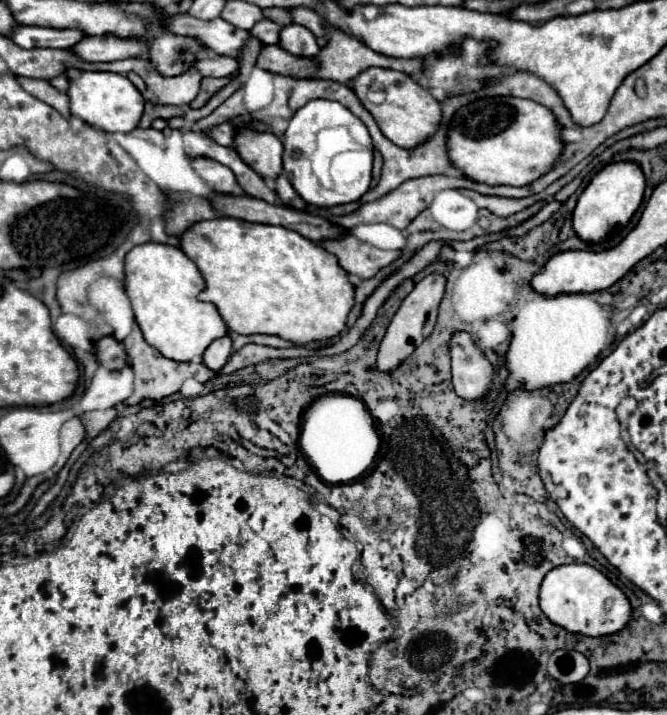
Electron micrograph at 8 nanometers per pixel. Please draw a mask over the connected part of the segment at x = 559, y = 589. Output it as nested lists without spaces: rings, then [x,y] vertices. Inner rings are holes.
[[[585,563],[559,565],[551,569],[541,583],[539,603],[549,621],[571,633],[581,633],[589,637],[617,633],[631,619],[631,605],[623,591],[615,587],[601,571]]]

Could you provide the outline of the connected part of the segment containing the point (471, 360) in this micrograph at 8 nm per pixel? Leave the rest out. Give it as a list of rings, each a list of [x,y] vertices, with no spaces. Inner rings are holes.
[[[455,333],[449,341],[453,385],[459,397],[479,399],[485,397],[493,381],[493,365],[473,343],[469,333]]]

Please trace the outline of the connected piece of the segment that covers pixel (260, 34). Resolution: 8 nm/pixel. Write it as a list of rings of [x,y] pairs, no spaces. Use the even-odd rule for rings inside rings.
[[[263,19],[249,33],[255,35],[255,39],[259,39],[261,43],[269,45],[269,43],[277,43],[279,41],[279,29],[281,29],[281,25],[273,23],[269,19]]]

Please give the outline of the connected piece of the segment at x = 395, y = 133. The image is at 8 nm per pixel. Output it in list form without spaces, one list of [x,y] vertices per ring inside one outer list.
[[[369,67],[363,73],[359,73],[349,83],[363,103],[363,107],[373,115],[383,135],[397,143],[399,147],[415,147],[417,143],[423,143],[427,137],[431,137],[441,121],[441,105],[429,91],[425,91],[411,75],[393,71],[393,69],[381,69],[381,67]]]

